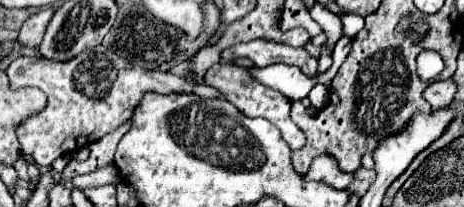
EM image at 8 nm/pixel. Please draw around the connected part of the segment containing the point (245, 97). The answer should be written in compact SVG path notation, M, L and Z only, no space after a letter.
M215 63L207 73L205 73L205 83L215 87L223 99L227 99L229 103L233 103L243 115L247 117L263 117L267 121L271 121L273 125L279 127L283 139L289 143L291 149L301 149L305 145L305 133L291 121L289 117L289 109L291 109L291 101L281 95L279 91L265 87L263 83L255 81L249 71L245 67L237 67L237 65L223 65L223 63Z

